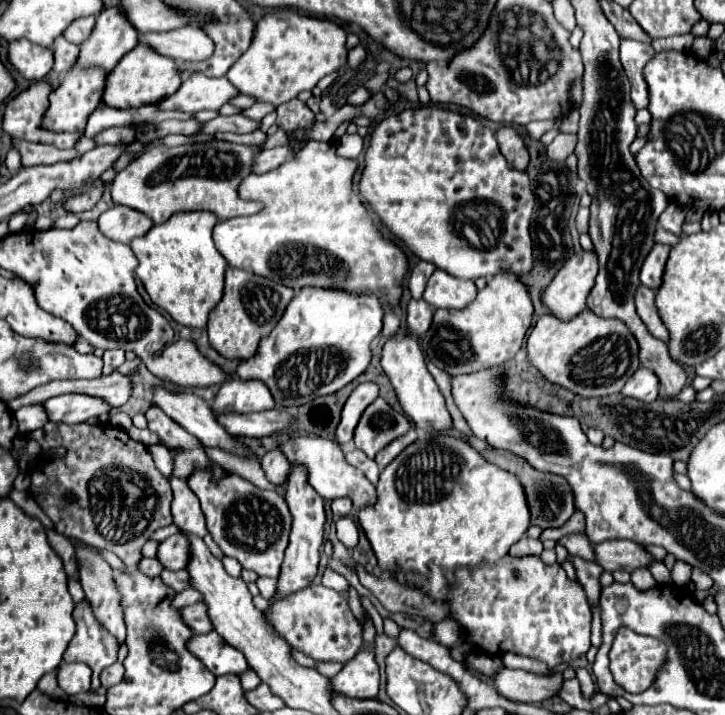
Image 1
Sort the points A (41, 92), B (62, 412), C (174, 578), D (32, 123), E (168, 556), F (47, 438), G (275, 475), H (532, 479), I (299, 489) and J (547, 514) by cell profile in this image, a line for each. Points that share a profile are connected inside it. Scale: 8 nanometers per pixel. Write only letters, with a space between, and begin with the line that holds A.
A D
B
C
E
F
G
H J
I

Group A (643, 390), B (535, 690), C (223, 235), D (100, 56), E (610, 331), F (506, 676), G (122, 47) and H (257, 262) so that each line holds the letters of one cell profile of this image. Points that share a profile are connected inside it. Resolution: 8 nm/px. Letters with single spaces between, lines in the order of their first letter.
A
B F
C H
D G
E

